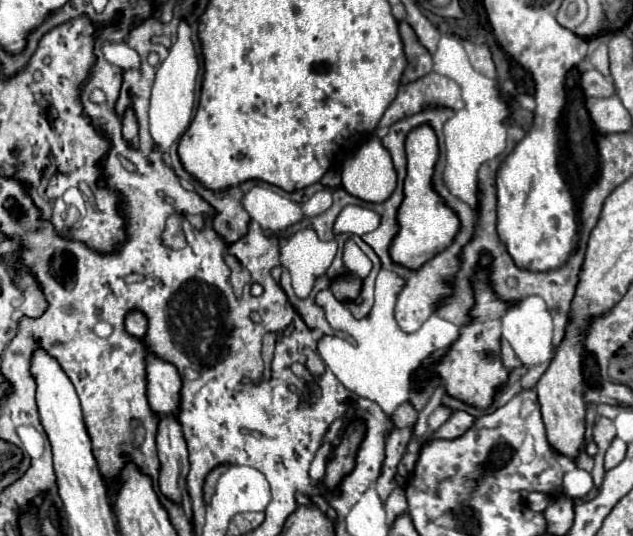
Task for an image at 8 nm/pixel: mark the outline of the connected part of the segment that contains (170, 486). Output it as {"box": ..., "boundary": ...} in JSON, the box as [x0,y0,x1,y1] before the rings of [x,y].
{"box":[146,354,188,502],"boundary":[[[146,354],[146,394],[148,404],[158,418],[158,458],[160,458],[160,490],[174,502],[184,500],[186,476],[188,476],[188,446],[182,434],[182,424],[178,420],[180,412],[180,396],[182,396],[182,376],[172,362],[162,362],[156,354]]]}

